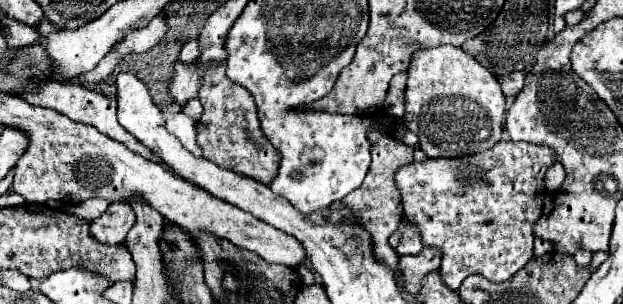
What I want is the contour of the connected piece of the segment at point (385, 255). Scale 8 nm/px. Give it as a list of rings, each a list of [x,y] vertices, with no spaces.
[[[370,131],[368,133],[370,141],[372,141],[372,165],[370,165],[370,171],[364,179],[364,183],[352,191],[350,195],[346,195],[342,201],[334,203],[336,207],[340,207],[340,203],[352,207],[356,213],[358,213],[358,221],[368,227],[370,235],[372,235],[372,241],[374,241],[374,255],[386,263],[388,267],[392,267],[396,271],[396,279],[400,285],[404,285],[402,277],[400,277],[400,271],[398,271],[398,253],[388,245],[388,237],[398,229],[398,223],[402,221],[404,217],[404,211],[400,211],[400,189],[396,187],[396,171],[400,167],[404,167],[404,163],[412,163],[412,153],[414,153],[414,147],[408,147],[404,143],[398,143],[378,131]]]

